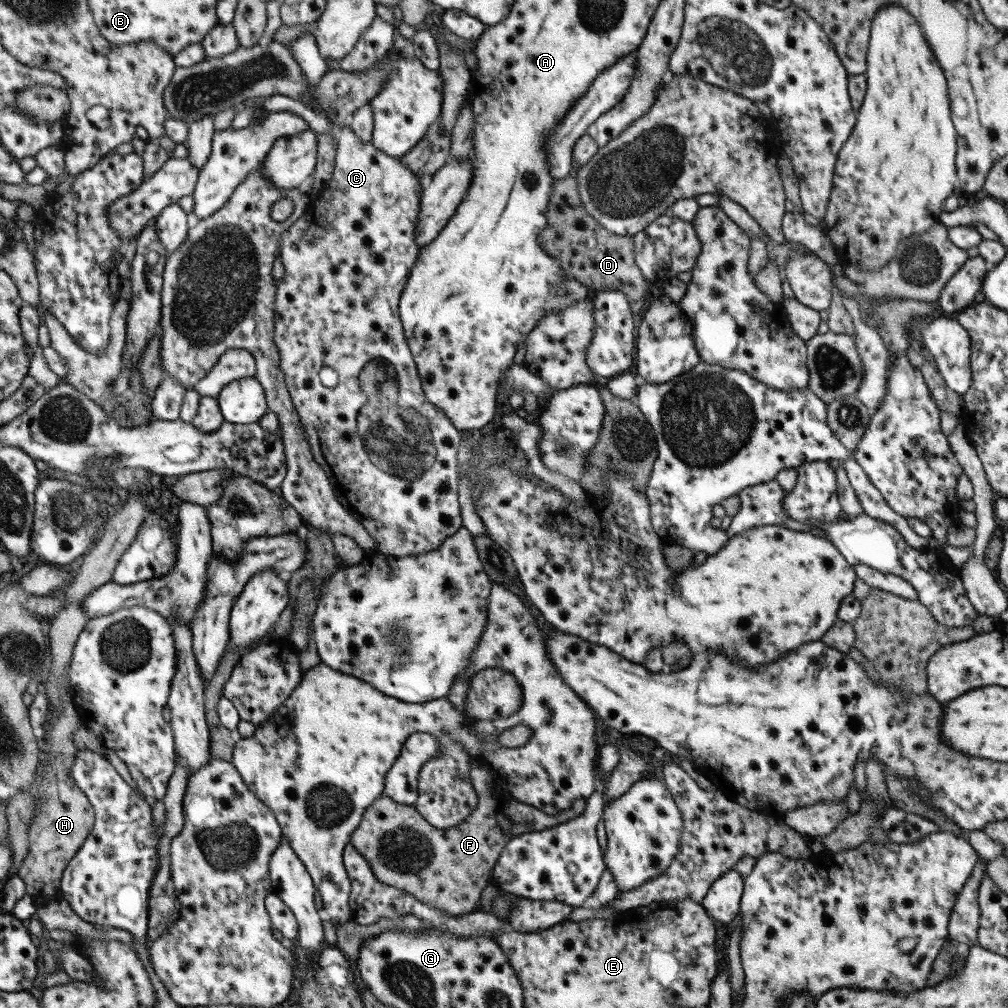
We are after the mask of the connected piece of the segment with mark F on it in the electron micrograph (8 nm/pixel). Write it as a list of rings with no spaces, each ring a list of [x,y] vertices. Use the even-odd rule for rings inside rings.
[[[474,759],[469,760],[469,779],[477,793],[477,804],[467,818],[449,829],[434,828],[412,805],[405,806],[405,804],[399,804],[382,795],[365,808],[359,824],[349,838],[350,846],[367,862],[373,877],[377,878],[381,884],[393,886],[397,888],[397,891],[401,890],[405,894],[409,894],[409,897],[427,907],[447,912],[449,916],[463,916],[463,914],[470,914],[473,911],[489,913],[490,900],[492,900],[495,890],[488,886],[487,879],[490,878],[490,873],[504,845],[511,838],[530,832],[531,827],[534,827],[531,828],[531,831],[541,831],[561,824],[563,821],[573,820],[573,817],[581,816],[582,809],[585,808],[585,799],[575,799],[569,804],[567,810],[547,816],[541,810],[529,806],[528,803],[518,802],[510,797],[502,800],[493,790],[489,772],[485,772],[485,768],[481,768],[481,765],[477,764]]]

